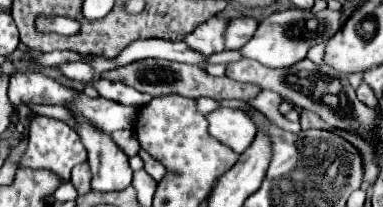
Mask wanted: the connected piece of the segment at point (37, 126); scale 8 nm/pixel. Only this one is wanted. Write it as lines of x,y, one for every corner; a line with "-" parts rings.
33,115
29,123
29,147
25,155
21,157
21,167
33,167
33,169
51,169
57,175
61,175
63,181
69,181
71,169
75,165
87,160
87,150
81,143
79,136
67,123
43,115

